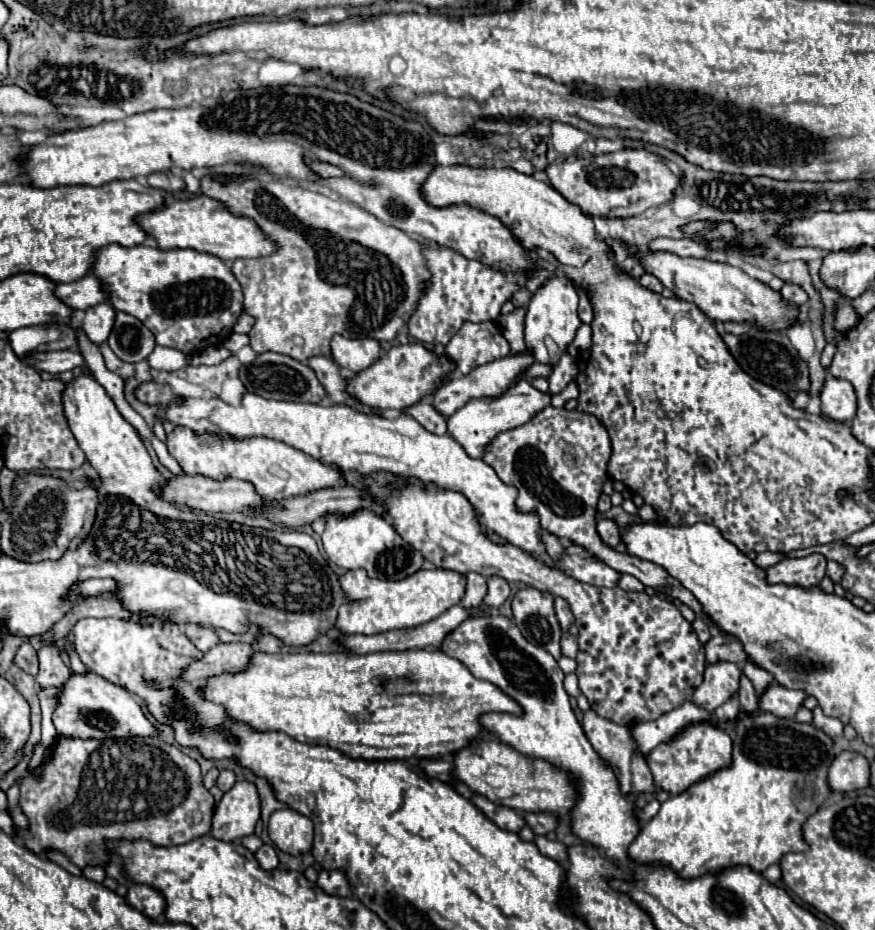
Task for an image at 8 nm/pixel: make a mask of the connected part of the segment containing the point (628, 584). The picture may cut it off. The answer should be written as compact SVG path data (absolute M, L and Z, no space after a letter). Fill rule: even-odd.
M624 574L624 576L620 578L618 586L620 586L622 590L626 590L626 592L644 592L644 590L646 590L646 586L644 586L638 578L634 578L634 576L630 576L630 574Z

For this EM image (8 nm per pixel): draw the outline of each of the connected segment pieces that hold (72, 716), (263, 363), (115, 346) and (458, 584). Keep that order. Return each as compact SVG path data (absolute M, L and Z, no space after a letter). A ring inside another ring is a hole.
M94 672L86 676L72 674L64 684L52 722L62 736L70 738L120 738L120 736L158 736L158 728L146 718L136 698L122 686L116 686Z
M266 352L260 354L252 364L240 368L240 378L246 384L248 392L258 394L262 398L274 398L274 400L290 400L290 402L320 402L326 396L324 386L318 382L314 370L310 366L284 356L276 352Z
M116 312L116 324L108 338L108 346L118 358L126 362L140 362L154 350L156 340L154 334L146 330L142 322L138 322L138 318L126 312Z
M434 568L418 570L418 574L402 580L378 580L370 578L366 570L350 570L340 578L340 584L350 598L350 604L340 608L336 630L342 634L380 634L426 624L444 614L450 606L460 604L466 590L466 576Z

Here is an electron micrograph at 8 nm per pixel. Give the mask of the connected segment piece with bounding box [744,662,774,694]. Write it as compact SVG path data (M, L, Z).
M750 662L744 666L744 674L754 684L756 694L762 694L762 690L766 690L766 686L770 686L770 682L774 682L772 674L768 674L766 670L762 670L762 668L758 668L758 666L750 664Z

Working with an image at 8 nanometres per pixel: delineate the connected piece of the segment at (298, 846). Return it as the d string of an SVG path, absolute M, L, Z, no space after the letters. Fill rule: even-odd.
M292 808L276 810L268 822L270 840L288 854L304 854L312 848L312 820Z

